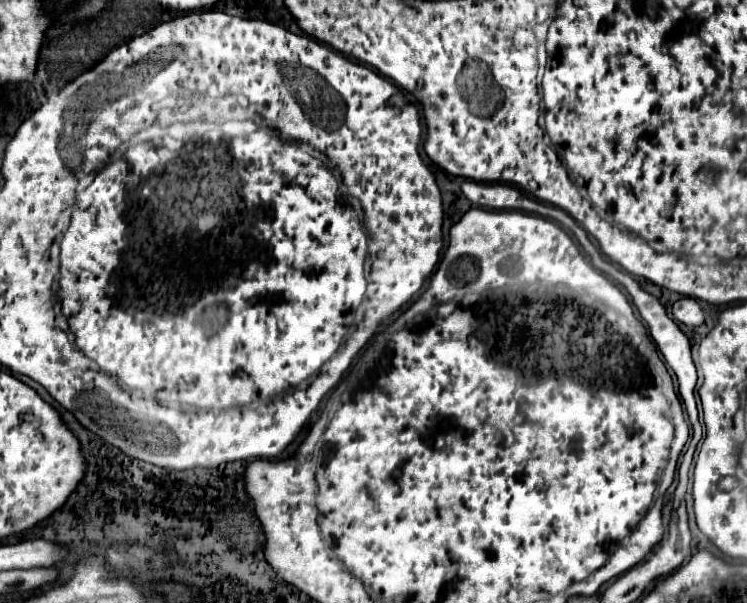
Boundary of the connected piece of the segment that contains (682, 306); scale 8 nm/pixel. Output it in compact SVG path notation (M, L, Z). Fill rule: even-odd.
M680 298L678 302L674 302L672 306L672 316L686 324L686 326L700 326L704 322L704 314L702 314L702 308L698 306L698 302L694 298Z

